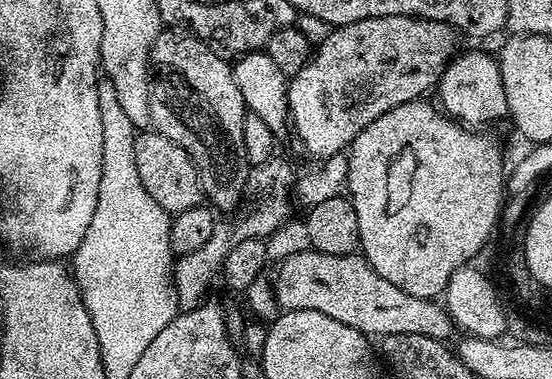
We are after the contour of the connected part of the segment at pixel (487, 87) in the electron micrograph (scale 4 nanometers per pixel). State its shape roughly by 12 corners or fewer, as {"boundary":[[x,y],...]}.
{"boundary":[[459,51],[436,85],[446,115],[475,130],[508,113],[484,52]]}

